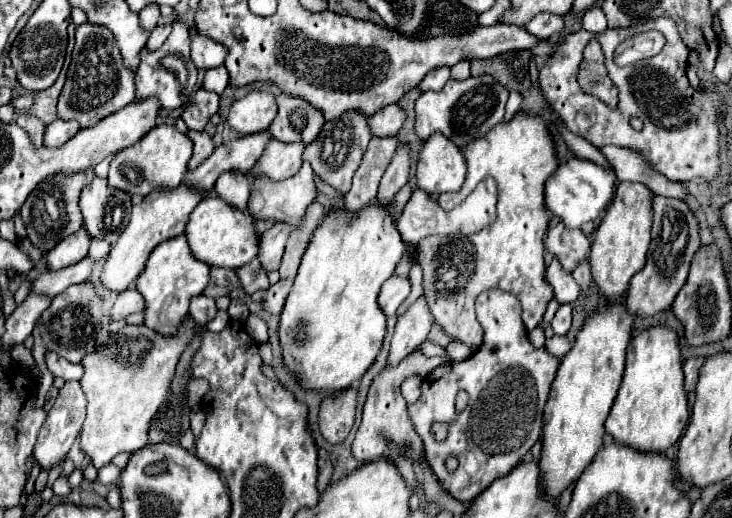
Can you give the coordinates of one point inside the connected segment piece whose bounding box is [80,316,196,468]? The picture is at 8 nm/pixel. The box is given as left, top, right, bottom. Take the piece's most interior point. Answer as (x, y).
(126, 384)

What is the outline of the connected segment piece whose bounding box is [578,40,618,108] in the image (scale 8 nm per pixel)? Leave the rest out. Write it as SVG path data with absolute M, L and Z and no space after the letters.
M590 40L588 46L584 48L584 58L580 62L580 72L578 72L578 84L586 94L602 100L610 108L618 104L618 88L612 84L612 80L606 74L604 54L596 40Z

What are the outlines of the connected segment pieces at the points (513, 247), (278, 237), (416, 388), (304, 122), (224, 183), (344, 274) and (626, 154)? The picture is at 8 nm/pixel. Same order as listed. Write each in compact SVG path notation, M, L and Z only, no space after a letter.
M516 112L510 122L500 122L484 136L464 148L468 176L460 192L440 196L440 206L450 210L462 196L468 196L476 184L492 176L498 182L498 218L496 222L470 236L428 236L420 240L418 264L424 270L424 296L434 320L446 334L464 344L480 346L482 328L474 314L474 300L480 292L498 288L512 292L522 304L522 320L528 330L542 320L546 304L552 300L552 286L544 280L544 234L550 214L544 204L544 184L560 166L554 140L546 122L538 114Z
M274 224L270 230L266 230L262 234L262 244L260 244L260 256L258 256L258 260L262 262L262 266L268 272L278 270L280 260L284 256L286 242L290 238L290 232L292 232L290 224Z
M408 378L404 384L402 384L402 396L408 404L414 404L418 398L420 398L420 384L422 380L420 378Z
M280 94L276 100L278 100L278 116L268 128L270 134L282 142L302 140L310 144L312 140L316 140L320 128L326 122L324 114L320 114L318 108L308 104L308 100L298 96Z
M232 170L232 172L224 172L214 186L214 192L224 198L228 204L232 204L238 210L246 210L246 202L250 196L250 184L248 184L248 176L240 170Z
M372 202L360 212L348 212L346 208L332 206L322 218L310 236L294 286L280 316L280 344L284 364L296 374L302 388L316 388L324 392L344 390L346 386L358 382L372 366L386 336L386 316L378 306L378 292L380 286L396 272L404 252L406 244L400 238L396 220L388 206Z
M608 145L600 151L614 168L620 182L642 182L652 190L654 196L670 196L682 200L686 198L686 186L680 182L670 182L666 176L656 172L656 168L648 160L644 160L640 150Z

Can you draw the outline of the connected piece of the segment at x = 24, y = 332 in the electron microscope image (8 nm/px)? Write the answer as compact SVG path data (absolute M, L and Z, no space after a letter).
M30 292L28 298L6 320L6 332L2 336L4 348L10 348L12 344L24 342L24 338L32 332L36 320L40 318L40 314L50 306L50 302L52 302L50 296Z

